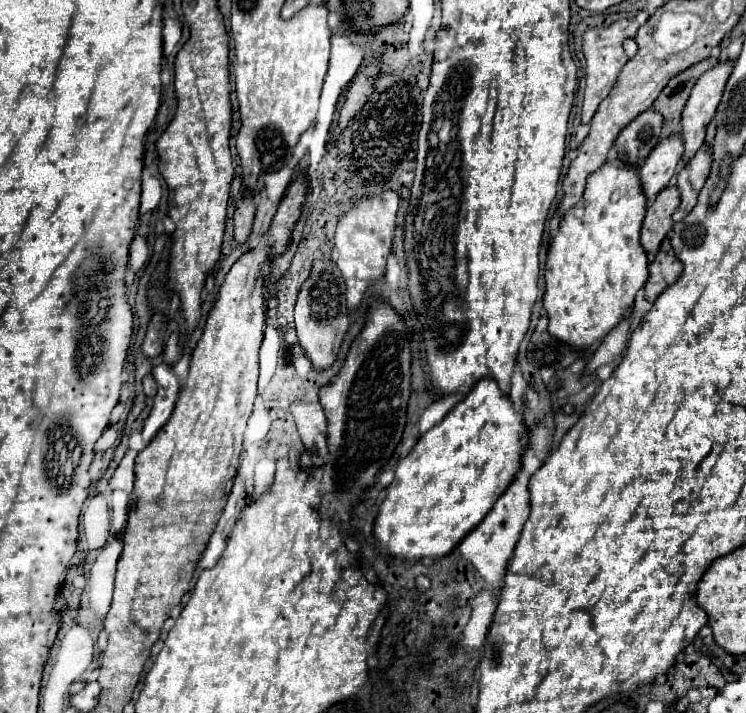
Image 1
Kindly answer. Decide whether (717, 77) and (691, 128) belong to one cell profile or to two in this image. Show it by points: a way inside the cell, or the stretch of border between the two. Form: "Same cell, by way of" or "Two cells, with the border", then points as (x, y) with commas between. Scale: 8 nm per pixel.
Same cell, by way of (697, 107)

